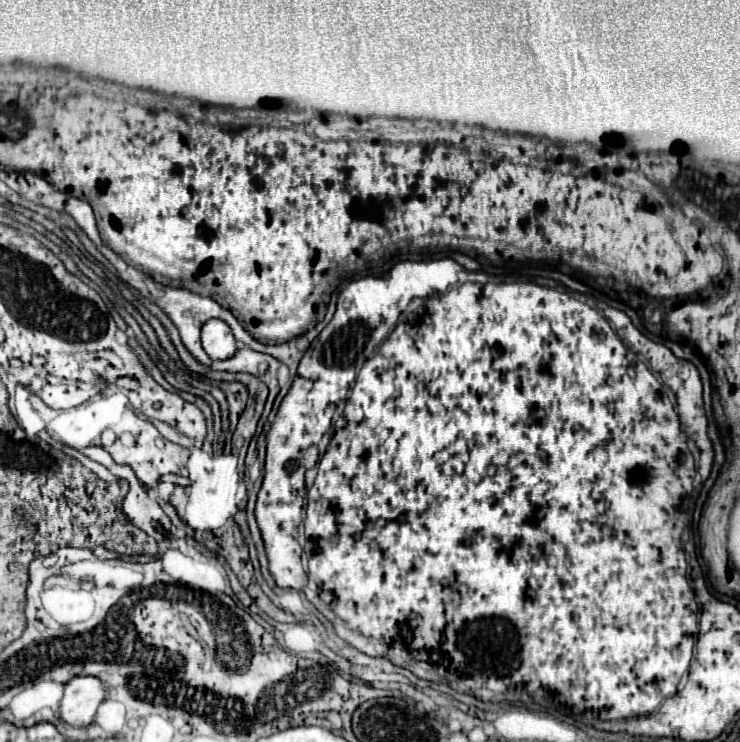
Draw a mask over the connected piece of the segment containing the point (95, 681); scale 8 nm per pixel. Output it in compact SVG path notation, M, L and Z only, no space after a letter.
M76 676L66 684L64 698L60 702L60 718L70 726L92 724L98 706L106 700L104 682L96 676Z

